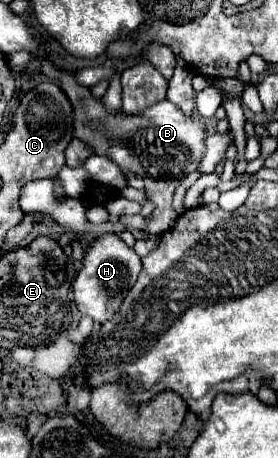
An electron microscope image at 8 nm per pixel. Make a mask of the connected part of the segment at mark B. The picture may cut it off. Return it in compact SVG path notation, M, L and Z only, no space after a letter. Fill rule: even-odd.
M41 59L41 65L43 65L41 73L59 83L59 87L69 95L69 101L73 103L75 135L83 143L87 143L97 155L107 155L119 167L129 169L145 179L149 205L145 205L141 211L141 215L145 215L147 219L141 231L151 235L163 235L165 231L169 231L177 219L177 211L171 205L173 193L185 175L195 173L199 169L201 157L205 153L205 139L207 139L205 119L183 115L183 111L167 99L155 103L153 107L145 109L139 115L125 115L123 111L107 113L103 103L93 99L89 89L77 85L71 73L59 71L47 59Z

